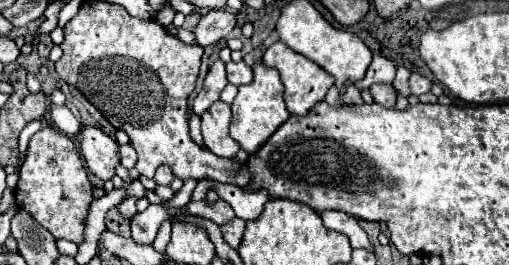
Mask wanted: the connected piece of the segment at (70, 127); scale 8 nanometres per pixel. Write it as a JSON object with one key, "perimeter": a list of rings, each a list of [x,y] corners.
{"perimeter":[[[52,105],[50,107],[50,119],[56,129],[66,133],[68,137],[74,137],[80,131],[80,121],[72,115],[72,111],[66,105]]]}

